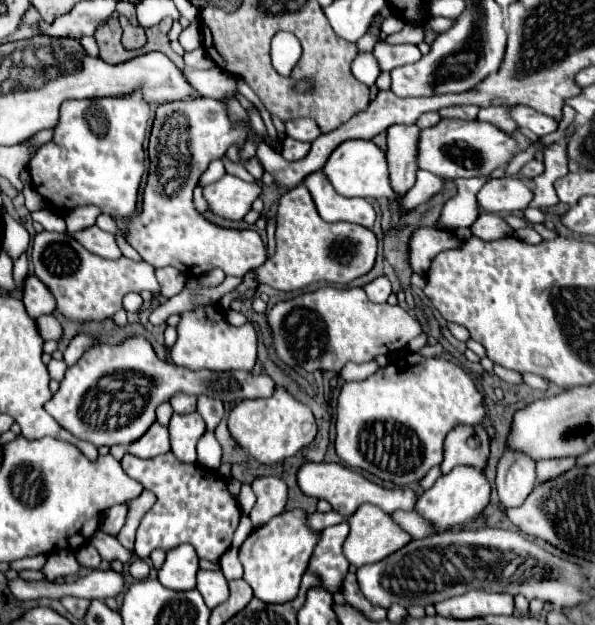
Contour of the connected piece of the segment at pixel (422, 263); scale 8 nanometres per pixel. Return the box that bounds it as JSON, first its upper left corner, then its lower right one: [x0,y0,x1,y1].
[410,228,462,274]

